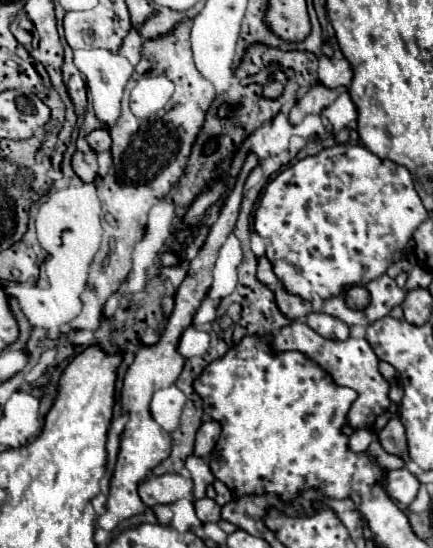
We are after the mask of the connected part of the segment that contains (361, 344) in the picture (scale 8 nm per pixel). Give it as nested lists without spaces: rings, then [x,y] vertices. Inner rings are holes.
[[[295,320],[295,322],[287,324],[285,328],[281,328],[271,338],[271,350],[273,352],[297,350],[297,352],[305,354],[309,360],[313,360],[315,364],[319,364],[319,368],[323,372],[327,372],[337,386],[353,388],[359,396],[357,396],[357,400],[349,408],[347,422],[355,430],[359,430],[359,428],[373,428],[375,418],[381,416],[383,412],[387,412],[389,406],[391,406],[389,382],[379,374],[379,370],[377,370],[379,360],[377,360],[375,352],[369,348],[369,344],[365,340],[357,340],[357,338],[351,338],[351,336],[347,340],[343,340],[343,342],[329,340],[329,338],[323,338],[317,332],[313,332],[305,322]]]

